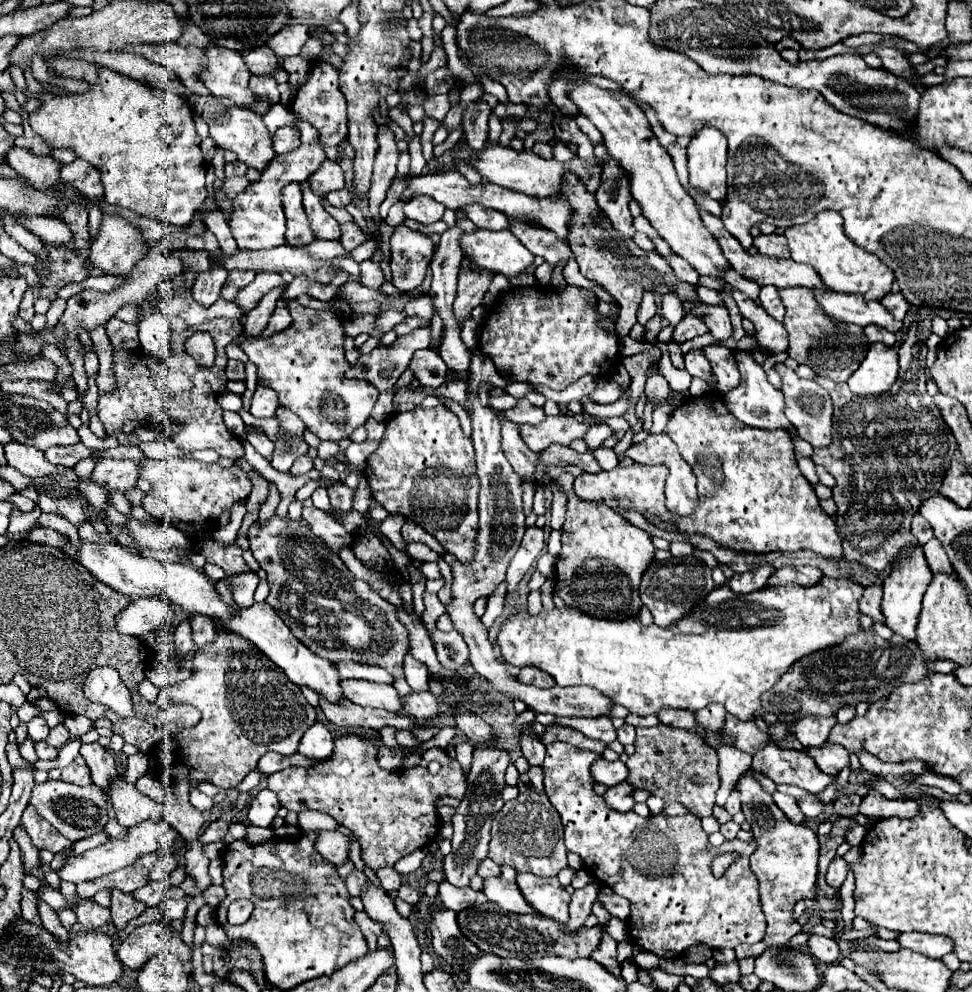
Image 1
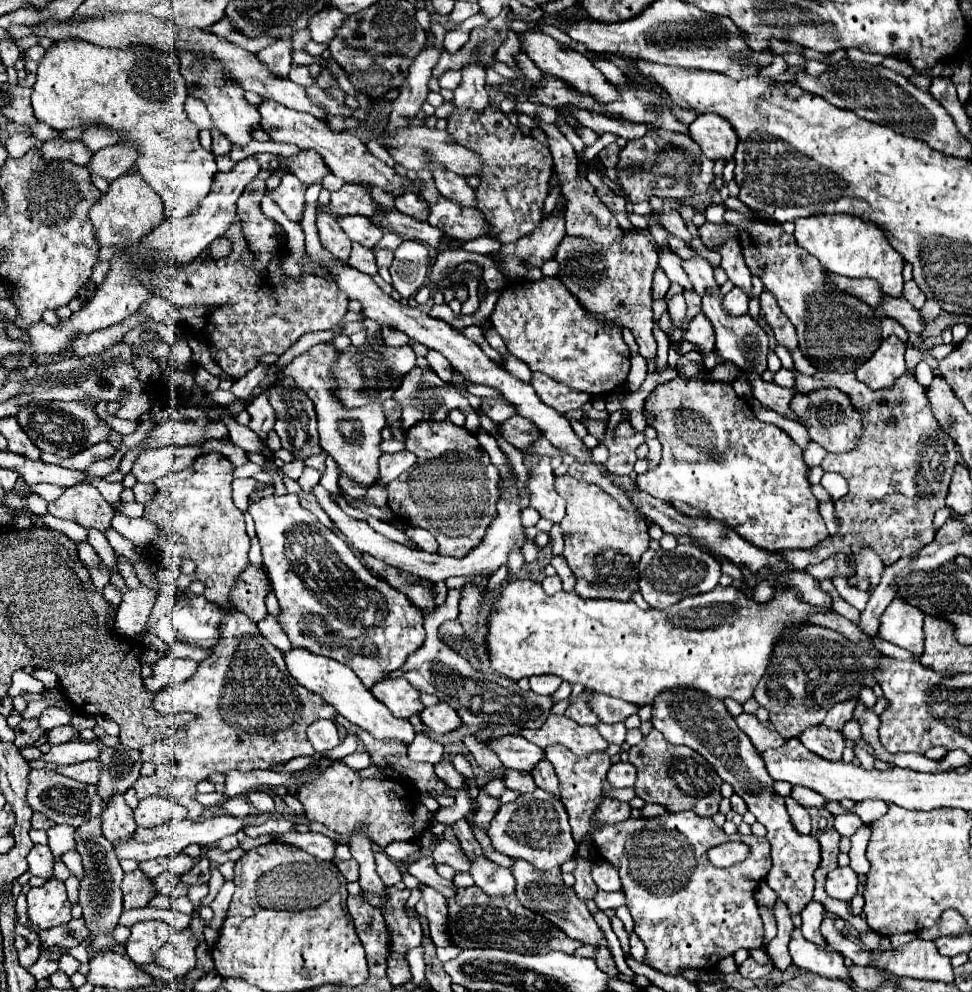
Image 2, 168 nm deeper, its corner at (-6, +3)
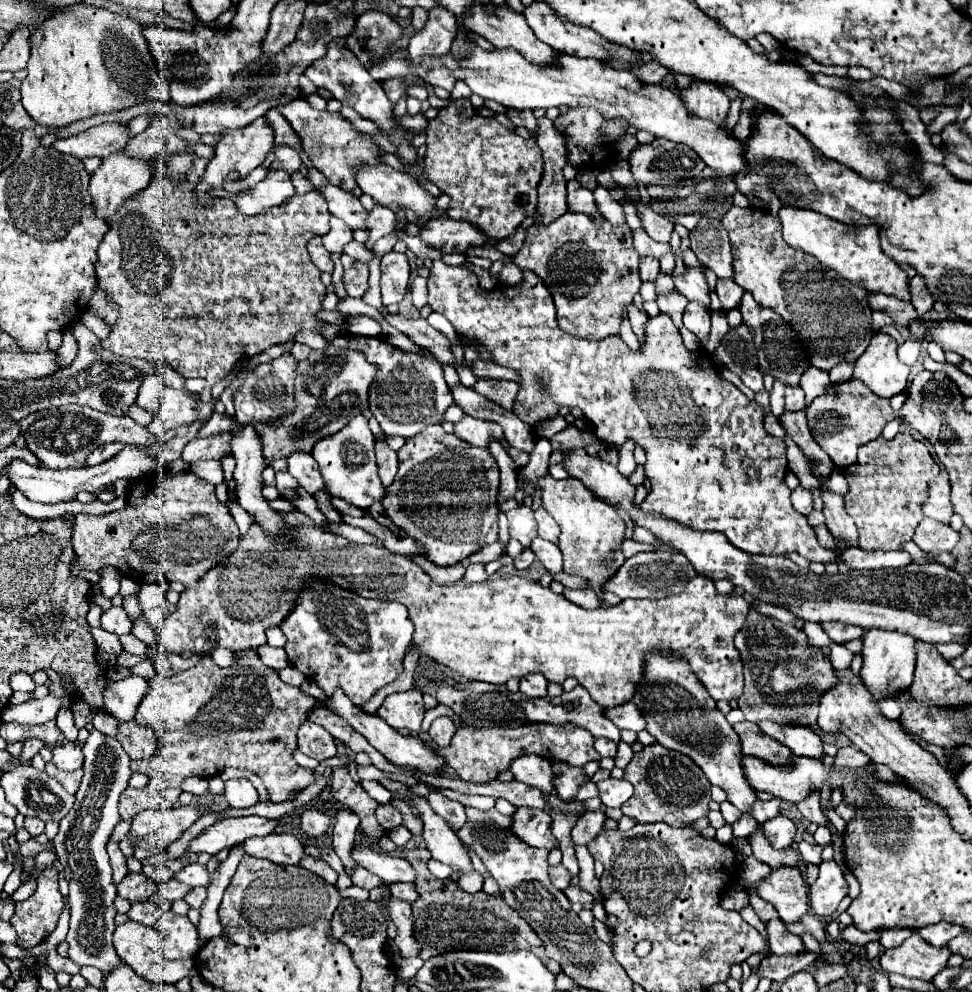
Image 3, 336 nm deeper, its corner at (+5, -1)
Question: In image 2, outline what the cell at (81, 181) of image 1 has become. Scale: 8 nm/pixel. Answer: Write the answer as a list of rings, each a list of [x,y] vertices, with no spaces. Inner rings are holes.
[[[109,145],[91,157],[87,169],[89,175],[99,175],[105,177],[107,181],[115,181],[117,177],[125,175],[131,165],[133,165],[131,149],[125,149],[125,145]]]

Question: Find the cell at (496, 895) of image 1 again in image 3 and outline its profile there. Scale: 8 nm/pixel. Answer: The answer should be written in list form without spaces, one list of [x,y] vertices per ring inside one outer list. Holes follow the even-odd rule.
[[[410,795],[410,803],[418,811],[422,823],[424,823],[422,837],[426,839],[432,859],[450,865],[454,871],[470,873],[472,871],[470,857],[468,857],[464,845],[458,841],[456,833],[452,831],[450,823],[446,819],[442,819],[438,813],[434,813],[434,809],[426,801],[426,797]]]

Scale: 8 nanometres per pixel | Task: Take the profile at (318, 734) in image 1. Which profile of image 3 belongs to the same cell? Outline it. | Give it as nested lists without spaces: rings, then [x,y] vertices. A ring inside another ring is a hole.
[[[304,721],[298,729],[298,749],[304,755],[322,761],[336,755],[336,741],[324,727]]]

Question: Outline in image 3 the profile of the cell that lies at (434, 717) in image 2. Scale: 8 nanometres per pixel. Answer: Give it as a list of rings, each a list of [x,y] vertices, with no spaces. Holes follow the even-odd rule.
[[[438,717],[438,719],[432,723],[430,731],[428,731],[430,739],[432,739],[438,747],[448,747],[450,741],[452,741],[452,737],[454,737],[454,733],[456,733],[456,725],[454,725],[454,721],[452,721],[450,717]]]

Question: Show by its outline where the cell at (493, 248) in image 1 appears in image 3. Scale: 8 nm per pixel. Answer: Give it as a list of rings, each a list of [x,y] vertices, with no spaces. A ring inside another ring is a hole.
[[[384,163],[362,165],[356,173],[356,185],[362,189],[362,193],[386,207],[390,203],[406,205],[406,209],[416,213],[420,219],[428,215],[436,203],[436,199],[428,195],[412,175]]]

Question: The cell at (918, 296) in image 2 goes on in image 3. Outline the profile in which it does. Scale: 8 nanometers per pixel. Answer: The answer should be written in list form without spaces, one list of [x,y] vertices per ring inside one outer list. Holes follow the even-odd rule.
[[[916,275],[916,277],[910,279],[910,291],[912,291],[912,305],[918,311],[918,315],[928,313],[932,309],[932,305],[934,305],[936,299],[928,291],[926,279],[922,275]]]

